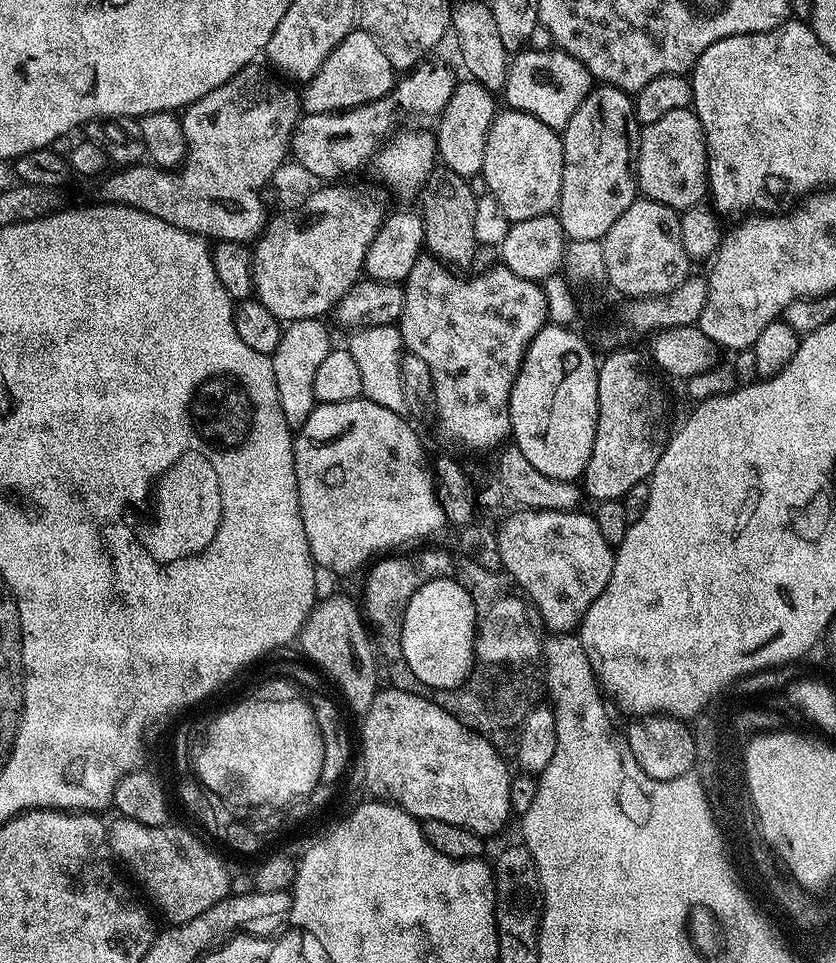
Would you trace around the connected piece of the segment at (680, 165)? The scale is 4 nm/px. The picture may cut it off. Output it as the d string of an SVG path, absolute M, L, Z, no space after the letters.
M691 107L673 110L658 122L643 125L634 148L634 167L639 191L647 199L677 210L692 208L709 195L708 151L702 122Z

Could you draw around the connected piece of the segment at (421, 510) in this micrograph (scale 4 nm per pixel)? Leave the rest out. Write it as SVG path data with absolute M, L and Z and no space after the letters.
M361 398L337 404L317 403L310 418L306 418L304 425L295 433L292 449L294 450L294 470L298 478L298 502L302 510L302 526L306 526L306 538L310 542L310 554L317 565L320 563L322 567L333 568L336 572L352 572L360 567L363 569L377 554L399 549L396 548L399 544L408 544L411 540L422 539L423 536L432 536L440 527L445 527L442 506L436 497L436 483L430 471L429 461L428 464L424 461L424 448L420 445L420 436L407 422L409 423L401 413L386 410L386 406L378 406L378 402Z

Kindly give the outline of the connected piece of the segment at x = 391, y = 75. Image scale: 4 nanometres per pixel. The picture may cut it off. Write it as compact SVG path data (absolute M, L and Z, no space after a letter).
M354 30L349 36L342 38L338 46L329 54L319 72L302 88L302 108L305 113L310 112L347 112L350 108L357 108L363 104L372 104L387 96L396 86L398 72L392 68L390 61L383 53L382 46L368 32Z

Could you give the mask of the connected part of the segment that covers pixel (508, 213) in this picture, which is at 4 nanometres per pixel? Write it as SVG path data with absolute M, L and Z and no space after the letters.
M504 110L490 126L486 140L486 158L482 162L482 181L496 199L505 221L547 216L557 211L562 190L564 141L555 128L538 122L525 112Z

